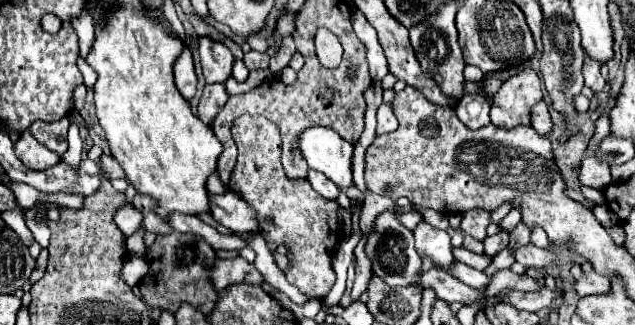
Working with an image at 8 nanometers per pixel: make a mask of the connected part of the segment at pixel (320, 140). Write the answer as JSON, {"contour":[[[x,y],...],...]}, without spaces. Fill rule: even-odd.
{"contour":[[[307,127],[297,135],[297,145],[311,169],[325,173],[341,189],[353,185],[353,145],[341,139],[339,133],[329,127]]]}

